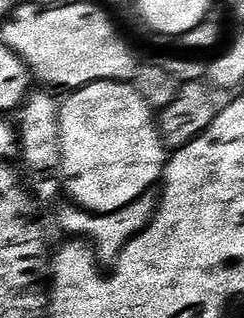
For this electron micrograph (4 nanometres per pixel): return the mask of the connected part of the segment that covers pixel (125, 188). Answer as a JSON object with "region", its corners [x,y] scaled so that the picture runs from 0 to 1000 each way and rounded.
{"region":[[[402,255],[262,305],[242,333],[250,553],[270,616],[303,642],[434,676],[529,651],[545,626],[656,579],[693,481],[668,462],[639,358],[561,299],[549,264]]]}

